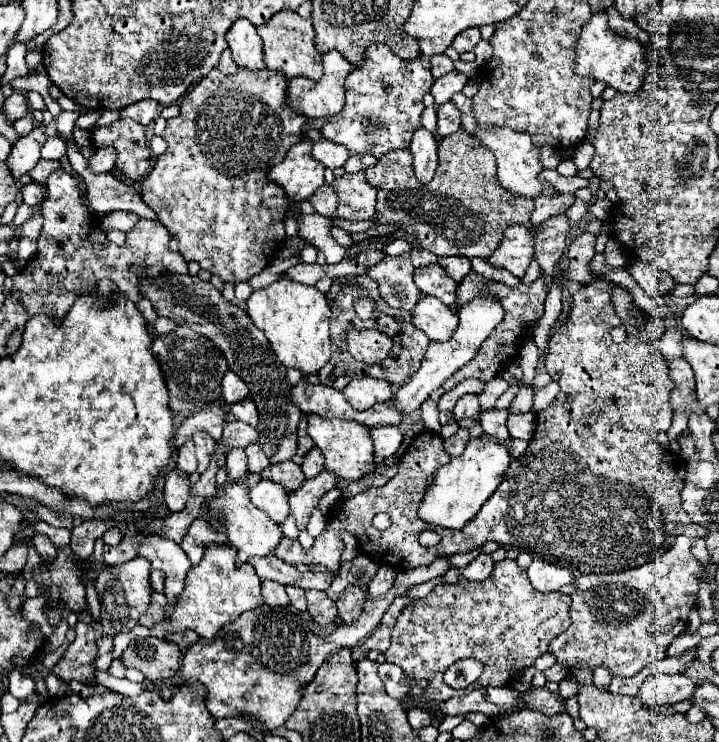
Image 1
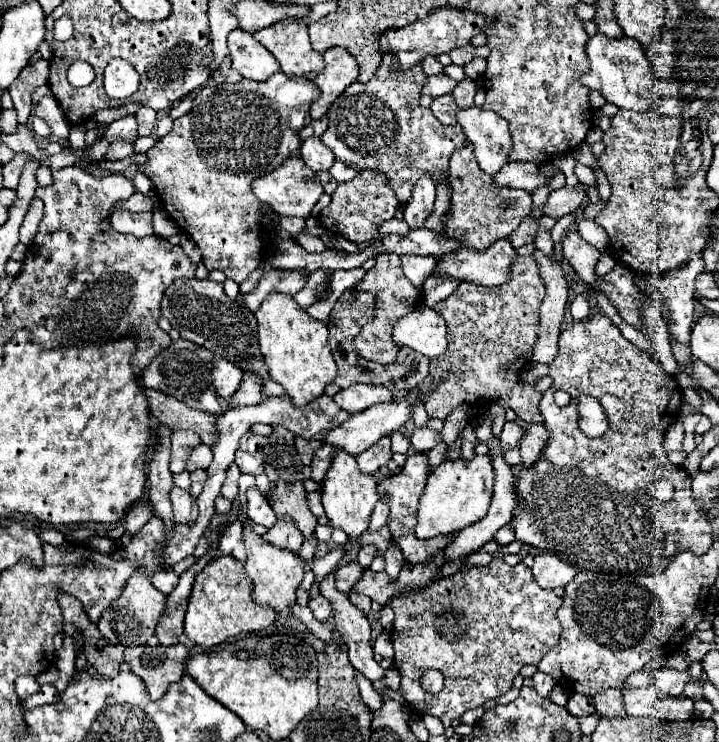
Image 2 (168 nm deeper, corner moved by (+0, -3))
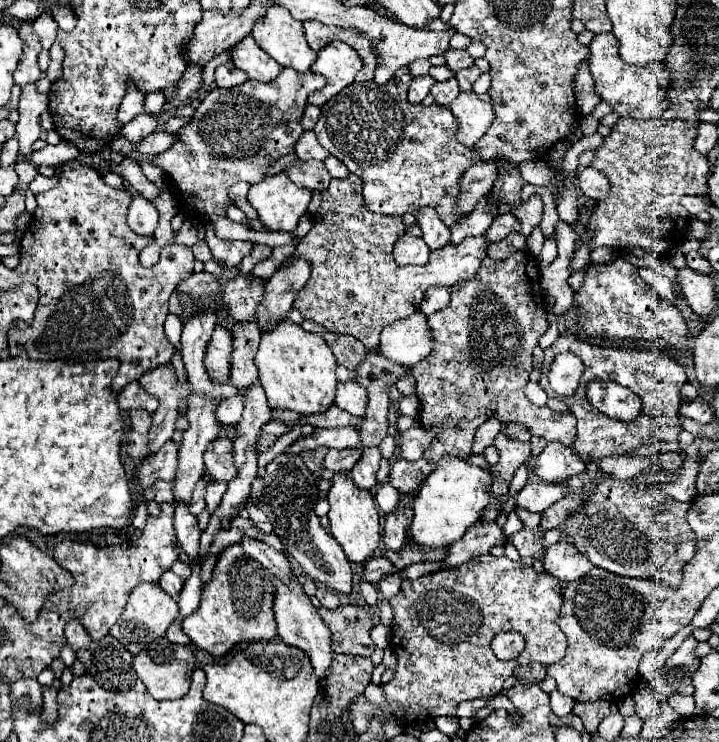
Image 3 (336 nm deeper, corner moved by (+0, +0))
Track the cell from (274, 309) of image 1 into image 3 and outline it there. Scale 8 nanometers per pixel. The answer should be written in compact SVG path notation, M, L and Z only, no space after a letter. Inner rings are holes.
M283 318L269 330L261 332L255 364L259 368L259 380L267 392L271 408L287 408L299 414L317 414L325 412L335 400L337 362L331 348L319 334L305 332L289 318Z

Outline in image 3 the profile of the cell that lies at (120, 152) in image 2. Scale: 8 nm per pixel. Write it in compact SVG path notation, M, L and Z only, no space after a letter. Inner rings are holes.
M153 132L149 136L145 136L143 140L135 142L135 150L141 152L143 156L155 156L155 154L161 154L165 152L171 142L175 142L175 134L167 134L167 132Z

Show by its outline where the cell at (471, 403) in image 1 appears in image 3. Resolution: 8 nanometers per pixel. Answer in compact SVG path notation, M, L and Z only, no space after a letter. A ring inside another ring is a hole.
M431 426L431 428L411 428L407 432L401 434L399 438L399 446L401 446L401 458L407 460L417 460L427 448L429 444L435 440L435 436L439 434L439 426Z

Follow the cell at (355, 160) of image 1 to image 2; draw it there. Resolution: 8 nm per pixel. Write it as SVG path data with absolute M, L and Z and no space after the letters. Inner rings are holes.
M339 159L333 163L333 167L331 167L331 171L329 171L329 173L331 173L331 175L333 175L333 179L335 179L335 181L339 181L339 183L341 183L341 181L349 181L349 179L353 179L353 177L357 175L357 171L355 171L353 167L345 165L345 163L343 163L343 161L339 161Z

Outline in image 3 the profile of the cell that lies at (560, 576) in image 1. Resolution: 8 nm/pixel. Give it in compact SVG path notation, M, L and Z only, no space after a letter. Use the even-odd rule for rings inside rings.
M557 542L549 546L545 550L543 566L547 574L561 582L573 582L593 568L593 564L587 562L587 558L579 554L579 550L575 550L575 546L569 542Z

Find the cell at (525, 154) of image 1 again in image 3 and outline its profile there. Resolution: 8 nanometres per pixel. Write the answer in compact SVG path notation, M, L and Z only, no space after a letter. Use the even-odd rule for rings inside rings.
M461 92L451 104L451 112L459 122L459 140L465 146L475 146L489 130L495 120L493 106L479 100L475 92Z

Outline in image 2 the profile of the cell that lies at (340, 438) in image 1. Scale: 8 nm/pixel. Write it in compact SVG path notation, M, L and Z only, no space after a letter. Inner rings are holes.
M337 449L337 455L333 459L331 469L327 471L323 483L321 483L321 499L323 499L323 507L325 507L325 515L329 519L329 523L335 529L341 529L347 533L347 537L361 537L367 527L369 527L369 517L379 501L379 493L377 493L377 479L375 475L361 475L357 469L357 461L353 455L349 455L347 451Z

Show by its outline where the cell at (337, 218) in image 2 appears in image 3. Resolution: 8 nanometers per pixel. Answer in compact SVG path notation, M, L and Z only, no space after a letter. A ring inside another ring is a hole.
M349 174L343 180L331 180L329 188L321 192L323 202L321 202L317 214L313 216L313 228L295 248L295 256L303 256L303 258L311 260L313 270L311 270L309 282L297 294L293 306L301 310L303 318L315 320L331 332L355 336L367 350L377 350L381 330L387 324L391 324L393 320L407 318L407 316L415 314L423 296L425 296L425 290L431 284L441 284L441 286L451 288L459 282L473 280L477 276L481 260L487 258L489 242L485 236L471 236L457 246L445 246L445 248L435 250L429 264L425 264L425 266L399 266L399 264L395 264L391 252L393 252L393 244L405 234L405 224L403 224L401 216L373 214L365 206L361 190L363 190L363 184L361 184L359 176Z

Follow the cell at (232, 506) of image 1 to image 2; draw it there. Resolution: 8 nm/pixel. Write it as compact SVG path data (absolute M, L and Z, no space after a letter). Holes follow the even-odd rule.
M245 525L245 547L247 547L247 553L249 553L249 559L245 563L245 571L255 583L253 599L257 603L269 605L275 613L279 613L283 619L287 619L291 615L289 607L297 603L295 591L299 589L299 585L303 581L305 563L297 555L293 555L293 553L289 553L285 549L279 549L275 545L265 543L257 533L251 531L249 525Z

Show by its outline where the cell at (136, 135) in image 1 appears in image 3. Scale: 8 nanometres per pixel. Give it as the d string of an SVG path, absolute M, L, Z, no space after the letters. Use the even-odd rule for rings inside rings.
M129 84L129 90L127 90L127 94L125 94L125 98L123 98L121 106L119 106L119 112L117 112L117 120L119 120L121 126L125 126L139 112L145 112L143 98L145 98L145 94L139 92L133 84Z

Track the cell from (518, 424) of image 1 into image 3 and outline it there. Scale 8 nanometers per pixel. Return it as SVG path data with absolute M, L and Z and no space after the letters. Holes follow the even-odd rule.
M555 440L549 442L539 456L533 458L533 472L545 482L559 482L567 476L585 472L585 464L573 448Z

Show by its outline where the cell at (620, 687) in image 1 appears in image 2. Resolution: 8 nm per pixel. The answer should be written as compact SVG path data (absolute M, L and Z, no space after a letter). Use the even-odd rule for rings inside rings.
M653 683L645 689L623 689L623 699L627 713L639 717L651 717L659 721L685 721L694 716L694 702L691 699L683 695L665 695Z

